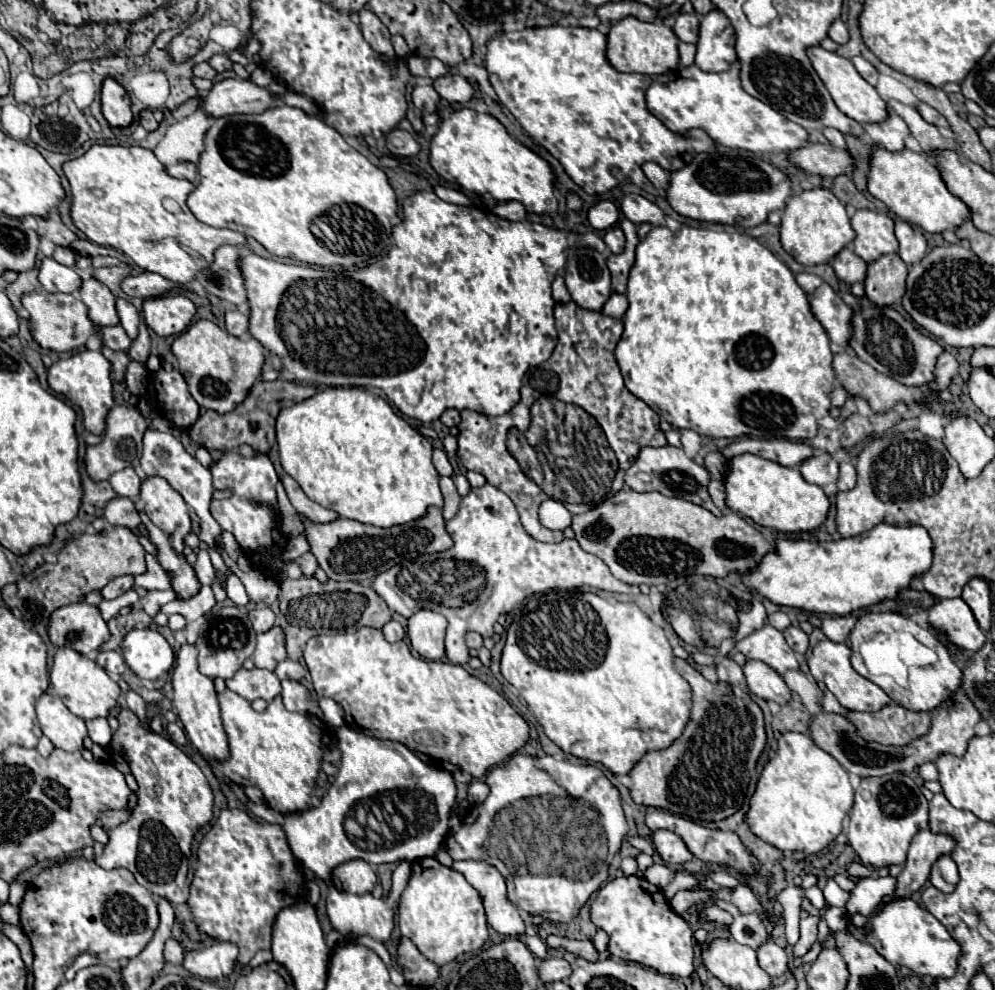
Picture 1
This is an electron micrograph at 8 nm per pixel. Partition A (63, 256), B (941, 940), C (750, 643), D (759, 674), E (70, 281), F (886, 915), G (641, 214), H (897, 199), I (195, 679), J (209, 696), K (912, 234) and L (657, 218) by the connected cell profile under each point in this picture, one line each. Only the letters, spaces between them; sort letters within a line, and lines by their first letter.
A
B F
C
D
E
G L
H
I J
K

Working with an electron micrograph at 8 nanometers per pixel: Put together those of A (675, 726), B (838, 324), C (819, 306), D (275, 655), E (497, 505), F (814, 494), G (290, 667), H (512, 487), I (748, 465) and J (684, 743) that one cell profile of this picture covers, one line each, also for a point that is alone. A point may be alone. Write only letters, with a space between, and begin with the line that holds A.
A
B C
D
E
F I
G
H
J

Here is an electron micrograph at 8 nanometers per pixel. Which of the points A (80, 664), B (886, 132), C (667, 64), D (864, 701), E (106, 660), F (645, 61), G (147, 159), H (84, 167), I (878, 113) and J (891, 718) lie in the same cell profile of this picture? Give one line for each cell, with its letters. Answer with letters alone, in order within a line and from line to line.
A
B
C F
D
E
G H
I
J

